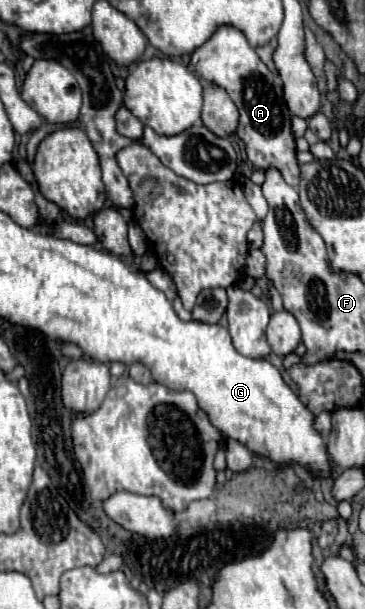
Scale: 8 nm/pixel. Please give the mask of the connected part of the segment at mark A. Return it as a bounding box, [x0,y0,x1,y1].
[190,25,300,187]

